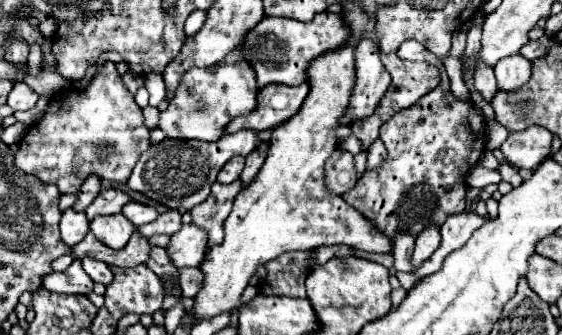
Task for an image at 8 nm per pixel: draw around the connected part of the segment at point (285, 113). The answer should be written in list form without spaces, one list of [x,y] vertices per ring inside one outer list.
[[[302,82],[300,86],[286,84],[268,84],[258,92],[258,108],[246,116],[238,116],[226,126],[226,132],[240,130],[262,130],[276,128],[290,120],[302,106],[308,96],[310,84]]]

